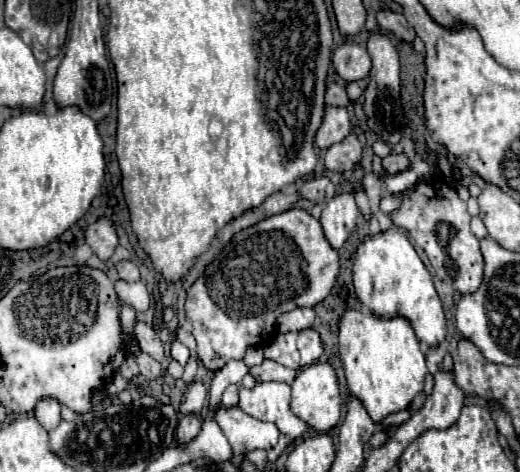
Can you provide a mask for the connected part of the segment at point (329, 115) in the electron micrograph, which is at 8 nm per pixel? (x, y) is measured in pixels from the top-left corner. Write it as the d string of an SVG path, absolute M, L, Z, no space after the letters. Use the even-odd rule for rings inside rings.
M327 106L325 110L325 118L321 128L317 130L317 140L315 144L321 150L327 150L329 146L333 146L335 142L339 142L341 138L345 138L349 134L349 114L345 108L333 108Z

